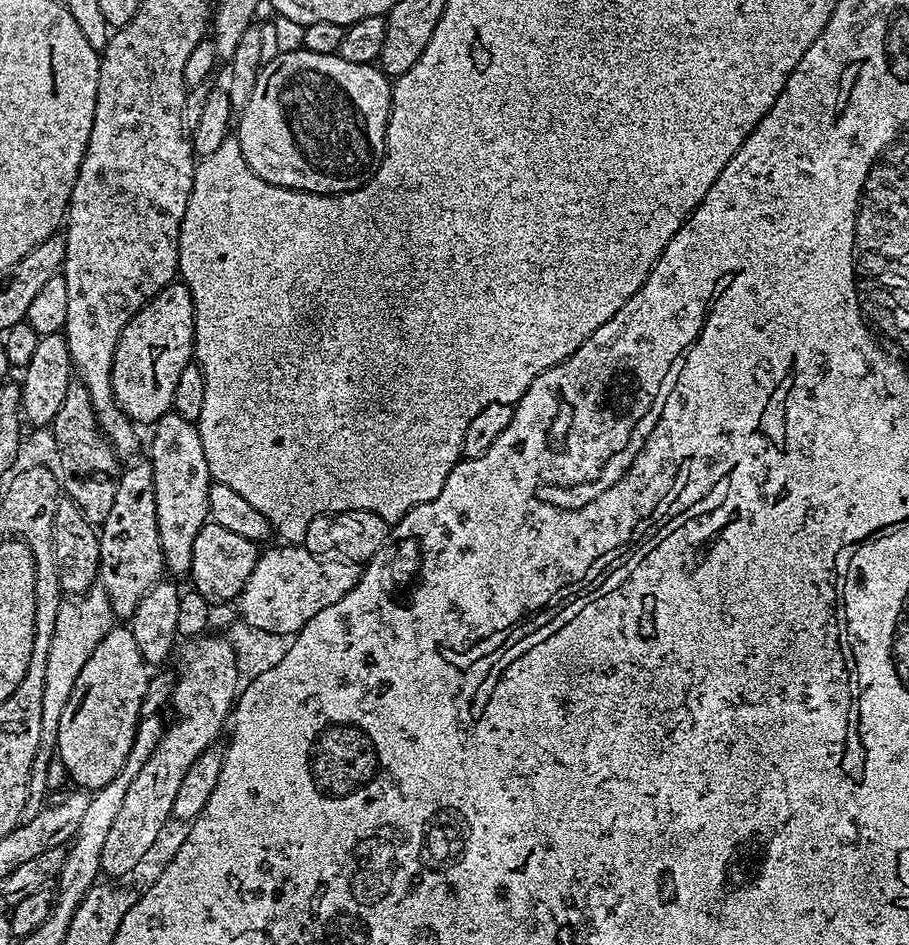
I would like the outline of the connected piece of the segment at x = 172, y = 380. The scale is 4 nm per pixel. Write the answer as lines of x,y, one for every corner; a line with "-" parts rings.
182,282
168,284
130,318
114,350
112,393
116,404
137,425
155,425
170,411
182,370
193,363
194,302

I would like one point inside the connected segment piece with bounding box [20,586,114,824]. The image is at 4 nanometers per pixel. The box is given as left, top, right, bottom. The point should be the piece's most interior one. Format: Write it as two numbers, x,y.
83,621

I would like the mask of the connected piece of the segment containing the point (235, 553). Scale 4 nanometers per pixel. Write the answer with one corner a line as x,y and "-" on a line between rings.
211,522
204,524
202,530
198,530
198,538
194,538
191,587
213,606
224,604
227,600
235,601
246,586
250,574
254,574
254,566
260,553
257,541
242,538
239,534
233,534
223,526

